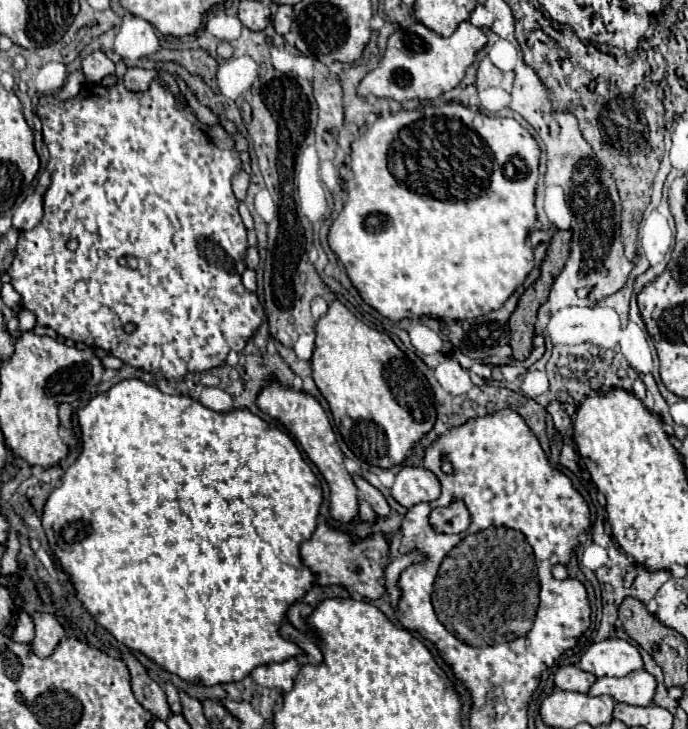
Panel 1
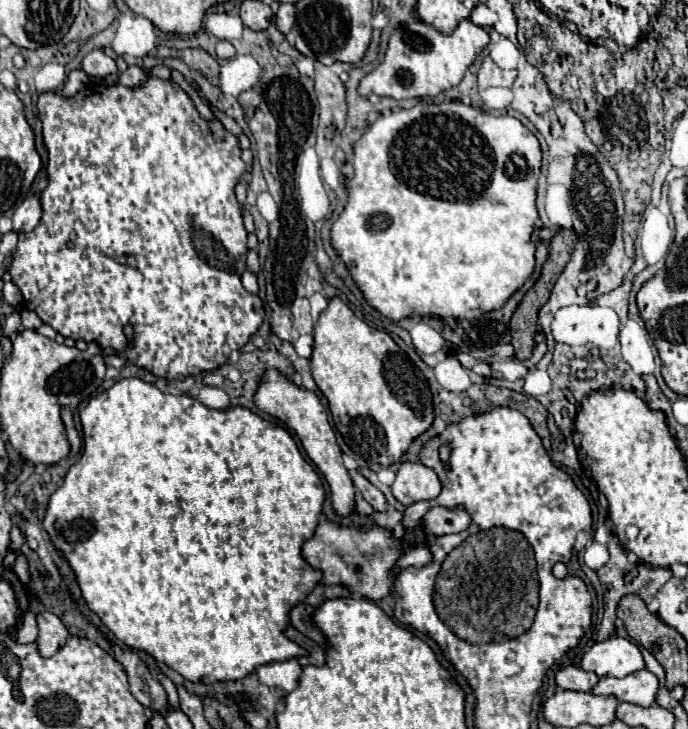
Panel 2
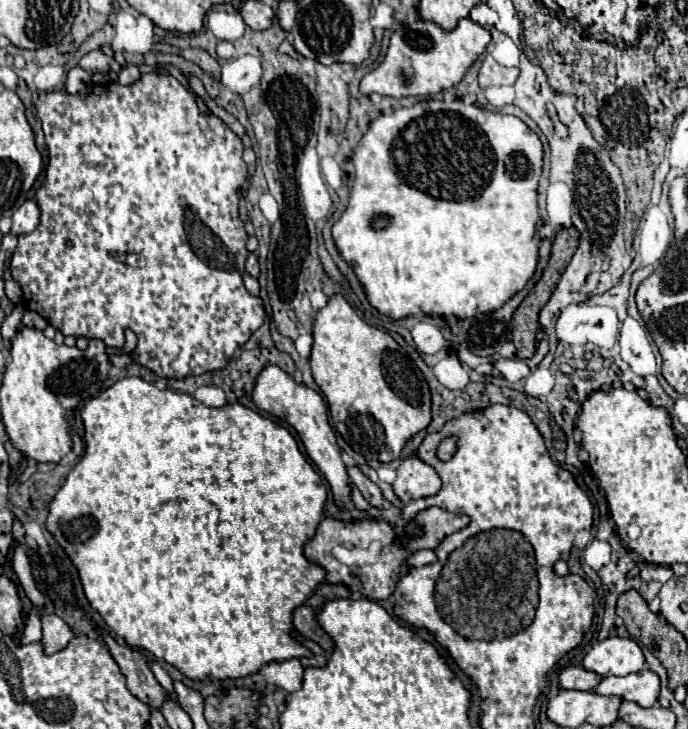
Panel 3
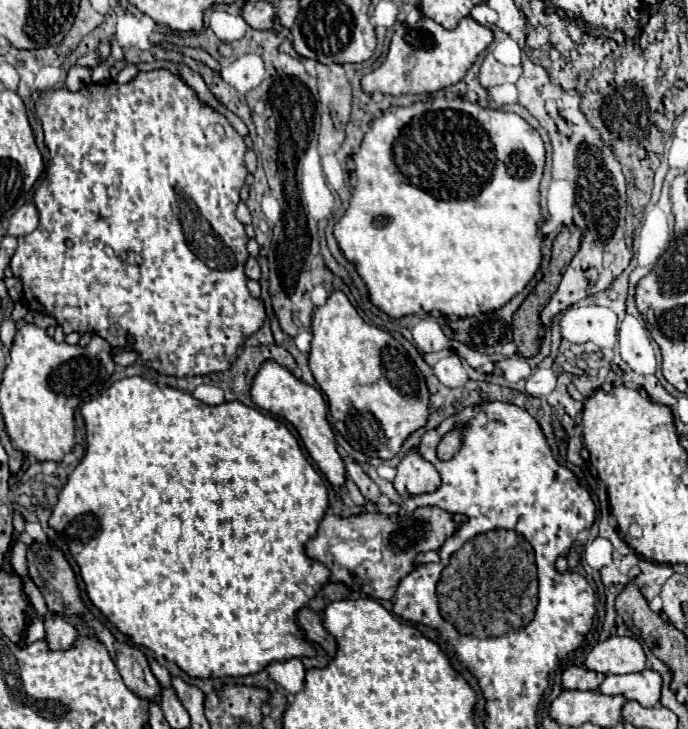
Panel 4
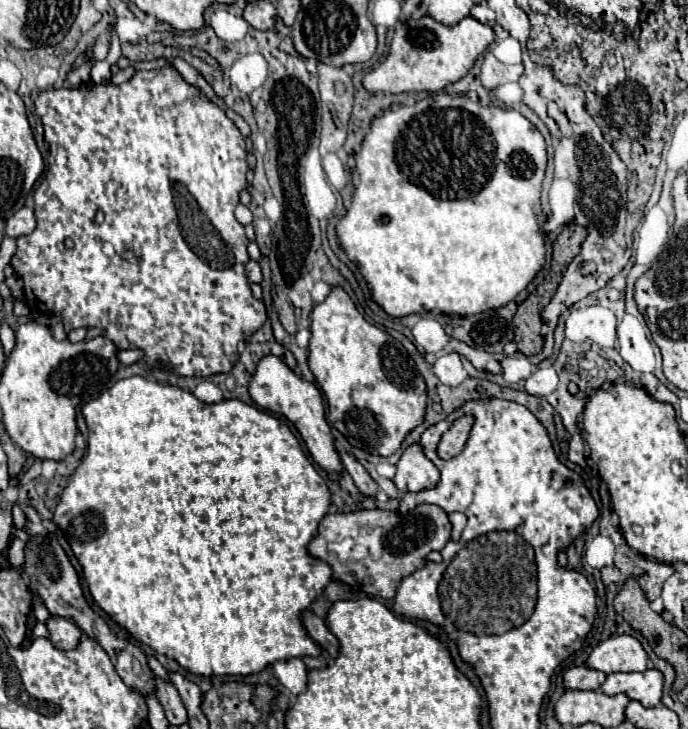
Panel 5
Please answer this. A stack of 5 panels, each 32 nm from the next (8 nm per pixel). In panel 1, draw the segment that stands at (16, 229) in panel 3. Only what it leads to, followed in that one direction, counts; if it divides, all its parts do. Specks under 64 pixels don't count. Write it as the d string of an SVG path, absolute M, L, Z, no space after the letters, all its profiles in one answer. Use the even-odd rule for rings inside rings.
M34 190L14 212L14 228L30 230L34 228L44 214L44 192Z

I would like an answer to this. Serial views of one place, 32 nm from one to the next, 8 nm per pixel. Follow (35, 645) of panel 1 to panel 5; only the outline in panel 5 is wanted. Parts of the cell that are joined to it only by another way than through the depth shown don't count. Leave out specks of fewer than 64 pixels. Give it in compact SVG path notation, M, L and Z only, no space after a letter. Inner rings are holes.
M50 616L46 622L46 628L50 632L48 640L52 642L54 648L58 648L58 650L76 648L78 640L80 640L80 630L74 622L70 622L62 616Z

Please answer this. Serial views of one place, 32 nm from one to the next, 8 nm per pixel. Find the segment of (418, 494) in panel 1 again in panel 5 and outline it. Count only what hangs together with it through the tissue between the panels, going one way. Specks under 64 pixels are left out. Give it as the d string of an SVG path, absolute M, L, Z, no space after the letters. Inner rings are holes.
M418 444L406 448L398 462L398 472L394 476L394 484L400 492L422 492L436 488L440 482L438 468L422 456L422 448Z

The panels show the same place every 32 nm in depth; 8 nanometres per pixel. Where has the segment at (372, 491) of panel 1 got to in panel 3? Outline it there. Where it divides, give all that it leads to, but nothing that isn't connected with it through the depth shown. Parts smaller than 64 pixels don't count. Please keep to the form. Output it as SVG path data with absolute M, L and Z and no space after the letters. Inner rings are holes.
M348 468L348 474L350 474L352 484L362 492L362 496L364 496L374 508L382 508L384 496L382 496L380 488L378 488L374 482L370 482L358 468Z

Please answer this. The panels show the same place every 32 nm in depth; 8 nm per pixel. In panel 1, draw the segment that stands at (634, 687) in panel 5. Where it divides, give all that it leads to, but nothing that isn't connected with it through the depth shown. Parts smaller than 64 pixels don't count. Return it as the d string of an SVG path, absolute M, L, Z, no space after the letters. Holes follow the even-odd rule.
M646 670L630 672L622 678L598 678L592 688L588 690L590 696L608 694L616 702L626 702L634 706L648 706L652 704L656 680Z

